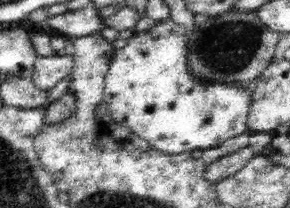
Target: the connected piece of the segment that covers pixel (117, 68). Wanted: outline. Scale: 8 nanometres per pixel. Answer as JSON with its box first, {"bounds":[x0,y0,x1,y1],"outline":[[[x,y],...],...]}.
{"bounds":[102,18,255,153],"outline":[[[171,18],[158,22],[148,31],[135,31],[125,46],[115,49],[110,68],[104,75],[102,102],[105,102],[112,120],[119,125],[125,125],[130,134],[144,138],[151,149],[163,153],[192,152],[196,149],[205,151],[219,147],[220,143],[243,132],[249,132],[248,104],[251,101],[252,89],[255,88],[255,81],[247,88],[240,88],[238,84],[203,84],[198,78],[188,74],[184,60],[188,34],[188,30]]]}

